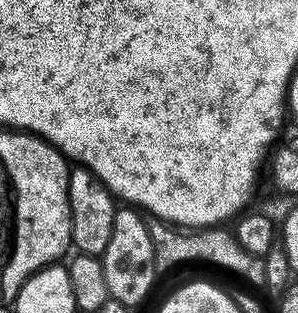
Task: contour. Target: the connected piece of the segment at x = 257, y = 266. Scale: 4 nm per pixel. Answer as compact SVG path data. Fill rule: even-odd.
M155 219L148 221L150 239L154 243L154 259L157 270L176 269L179 265L188 265L191 261L204 261L214 259L215 263L222 265L226 261L226 269L236 277L249 281L252 285L263 286L267 279L265 269L265 258L251 253L242 242L239 241L235 232L214 229L209 232L207 229L185 231L180 227L173 227L165 222ZM226 255L226 259L224 257Z

